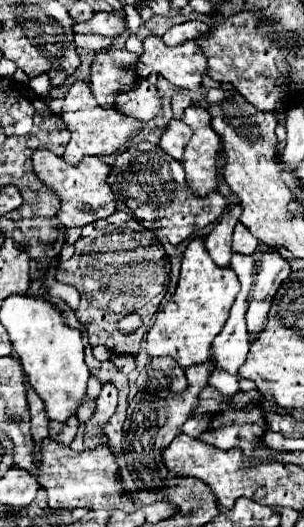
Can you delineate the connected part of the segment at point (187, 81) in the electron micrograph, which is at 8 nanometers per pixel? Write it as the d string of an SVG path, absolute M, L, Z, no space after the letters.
M147 35L143 39L143 55L139 55L135 67L141 77L157 73L169 83L193 91L199 89L201 77L207 73L207 61L195 41L167 47L157 35Z

